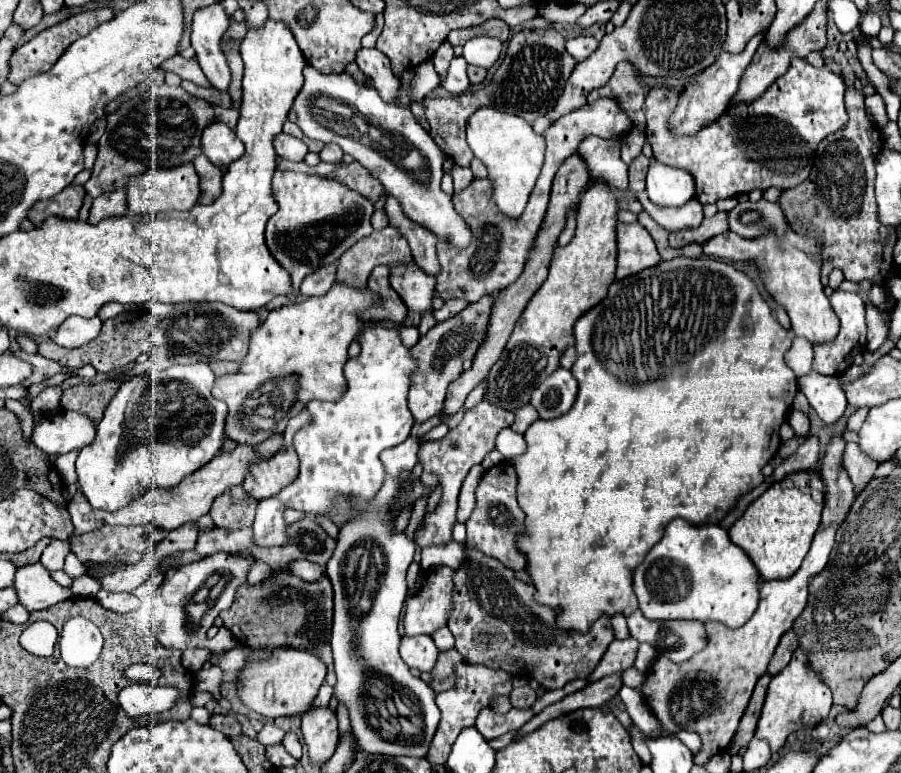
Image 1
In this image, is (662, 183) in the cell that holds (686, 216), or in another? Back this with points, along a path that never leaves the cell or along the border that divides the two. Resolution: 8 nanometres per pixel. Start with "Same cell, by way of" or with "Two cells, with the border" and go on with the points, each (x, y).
Two cells, with the border (645, 191), (651, 203), (659, 207), (682, 207), (695, 197)

